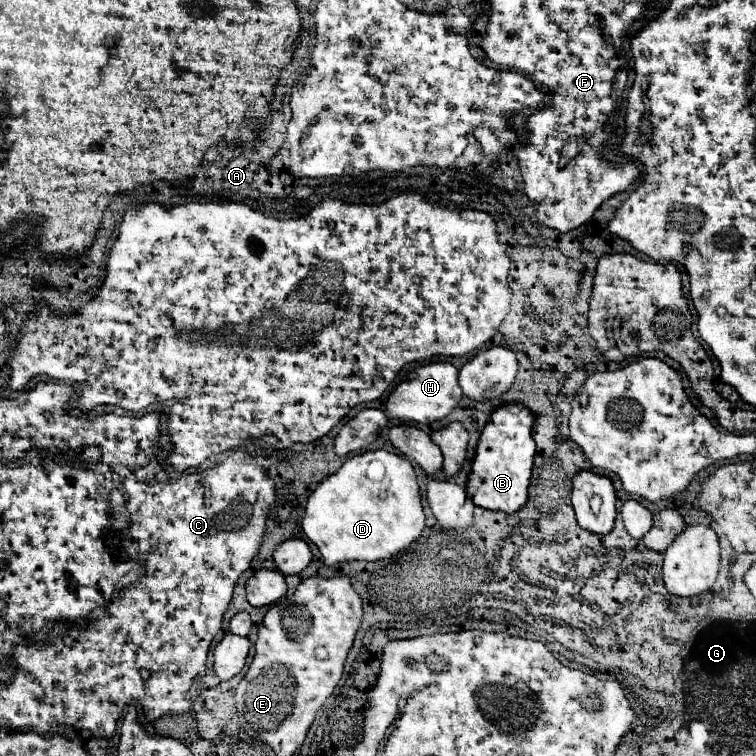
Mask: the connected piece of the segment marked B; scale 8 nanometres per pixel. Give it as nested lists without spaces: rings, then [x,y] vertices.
[[[505,403],[491,413],[487,425],[481,431],[477,451],[471,463],[471,473],[465,485],[469,499],[477,507],[515,513],[525,505],[535,457],[535,441],[531,437],[531,427],[533,413],[521,403]]]

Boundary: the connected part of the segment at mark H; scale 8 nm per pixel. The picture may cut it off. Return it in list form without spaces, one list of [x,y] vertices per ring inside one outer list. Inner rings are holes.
[[[427,363],[423,367],[417,367],[409,379],[401,381],[391,391],[385,403],[385,413],[389,417],[397,417],[403,421],[415,421],[415,423],[429,425],[433,421],[447,417],[459,403],[461,395],[463,393],[457,383],[457,367],[453,367],[451,363]]]

